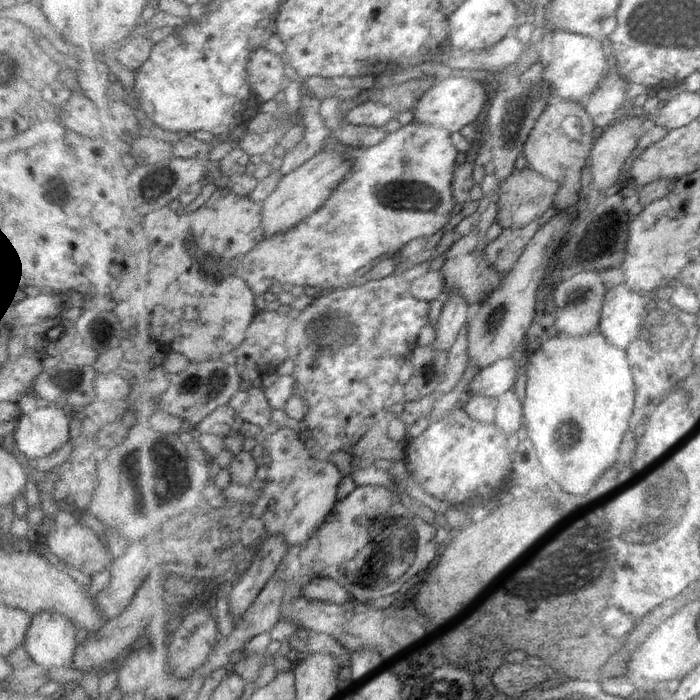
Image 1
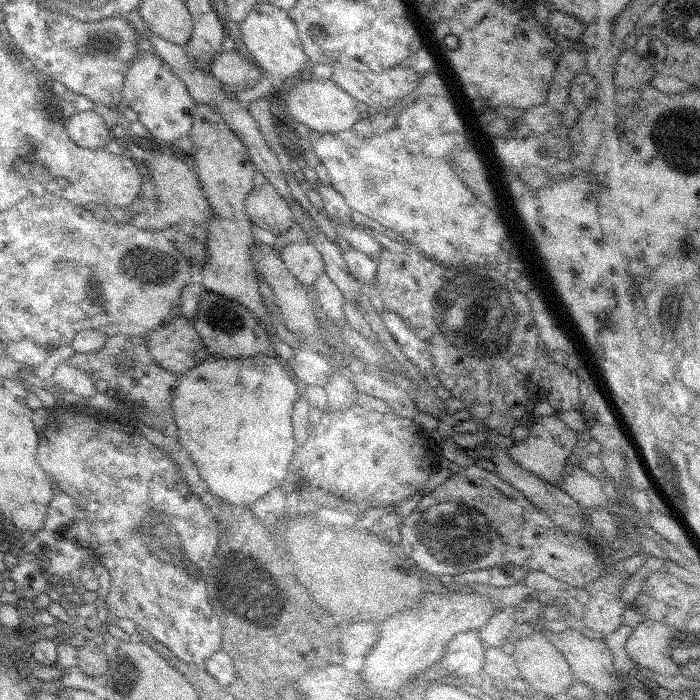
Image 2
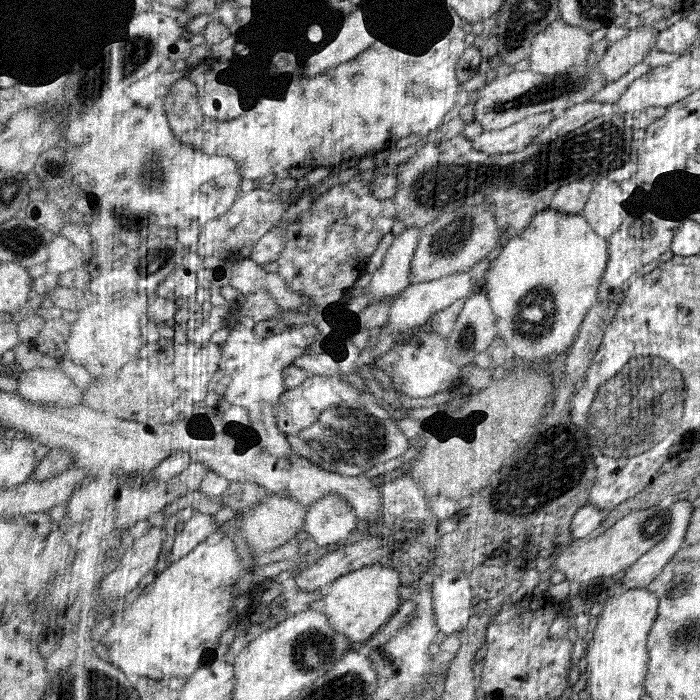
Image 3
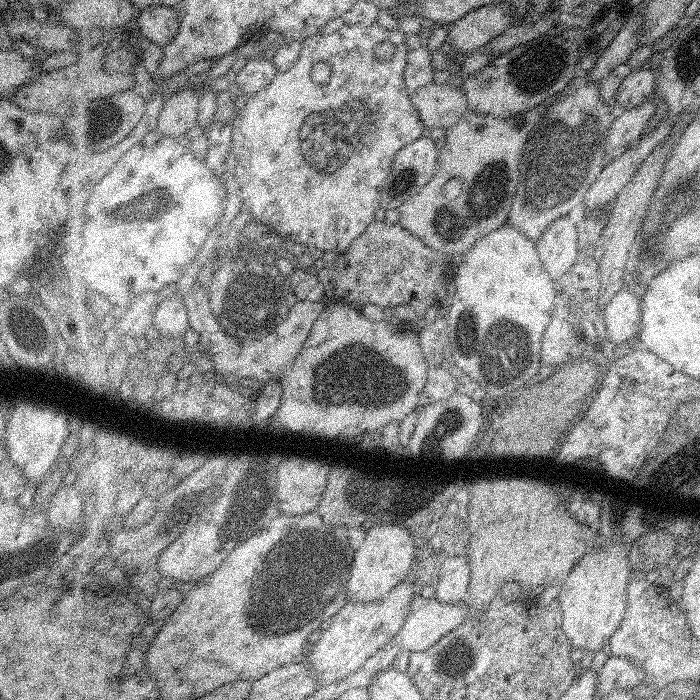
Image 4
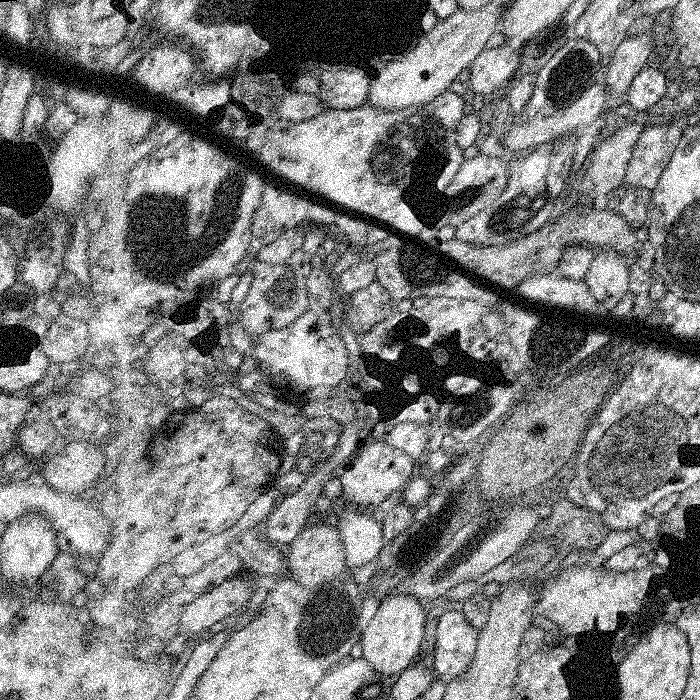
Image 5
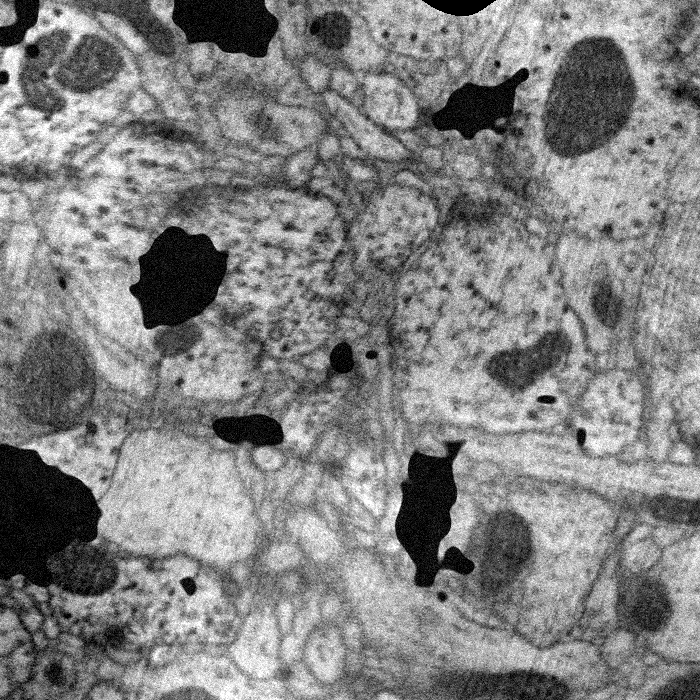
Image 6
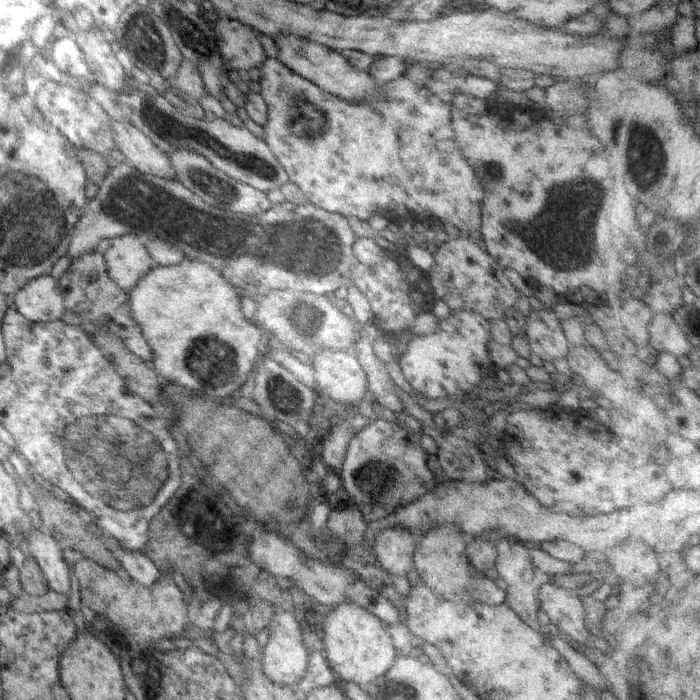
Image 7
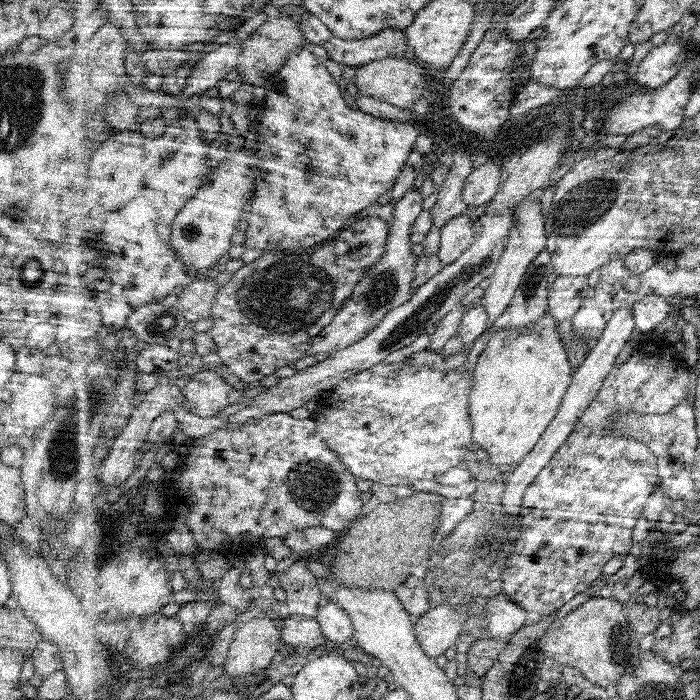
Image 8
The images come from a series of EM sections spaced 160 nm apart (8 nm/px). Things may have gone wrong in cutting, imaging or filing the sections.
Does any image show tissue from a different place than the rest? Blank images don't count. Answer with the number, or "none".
6

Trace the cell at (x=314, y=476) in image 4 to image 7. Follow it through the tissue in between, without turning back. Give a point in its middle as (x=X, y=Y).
(x=438, y=556)

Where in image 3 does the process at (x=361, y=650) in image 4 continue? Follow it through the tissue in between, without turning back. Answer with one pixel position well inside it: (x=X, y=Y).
(x=287, y=659)

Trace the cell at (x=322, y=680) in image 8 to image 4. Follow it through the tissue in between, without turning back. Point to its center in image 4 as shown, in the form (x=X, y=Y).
(x=390, y=554)

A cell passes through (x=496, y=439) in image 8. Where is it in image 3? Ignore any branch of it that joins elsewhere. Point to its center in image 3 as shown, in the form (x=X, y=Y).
(x=547, y=279)

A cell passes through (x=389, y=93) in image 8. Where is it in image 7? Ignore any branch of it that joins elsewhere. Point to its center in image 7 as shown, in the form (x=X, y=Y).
(x=238, y=47)

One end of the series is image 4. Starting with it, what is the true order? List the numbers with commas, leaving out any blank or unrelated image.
4, 5, 7, 3, 1, 2, 8

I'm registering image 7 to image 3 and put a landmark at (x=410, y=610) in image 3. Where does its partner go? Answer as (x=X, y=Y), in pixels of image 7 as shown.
(x=319, y=672)

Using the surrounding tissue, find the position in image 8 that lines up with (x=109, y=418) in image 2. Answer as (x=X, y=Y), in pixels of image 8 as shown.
(x=621, y=346)

